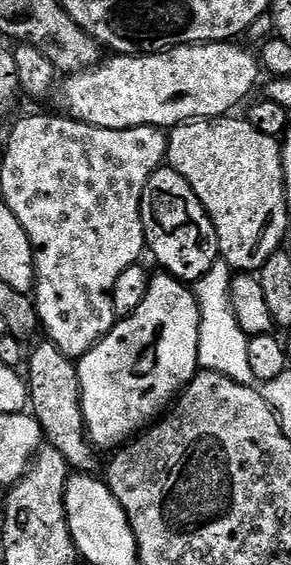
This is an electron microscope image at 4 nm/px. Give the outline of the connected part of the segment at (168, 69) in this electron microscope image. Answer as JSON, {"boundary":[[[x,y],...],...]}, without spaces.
{"boundary":[[[234,40],[199,42],[197,46],[176,46],[161,54],[107,57],[89,70],[67,77],[70,79],[62,90],[70,109],[67,111],[79,122],[113,130],[127,130],[130,126],[173,128],[199,118],[229,115],[251,97],[260,71],[259,59],[238,44]]]}

